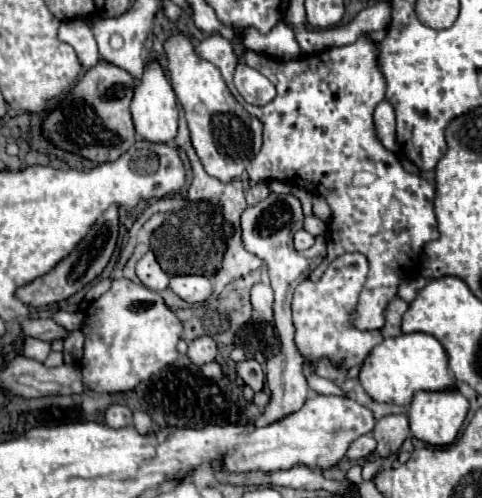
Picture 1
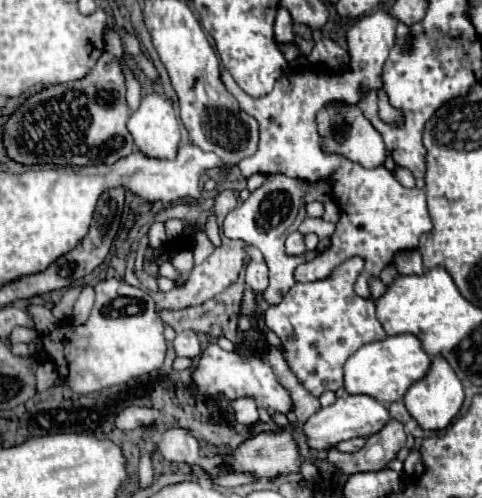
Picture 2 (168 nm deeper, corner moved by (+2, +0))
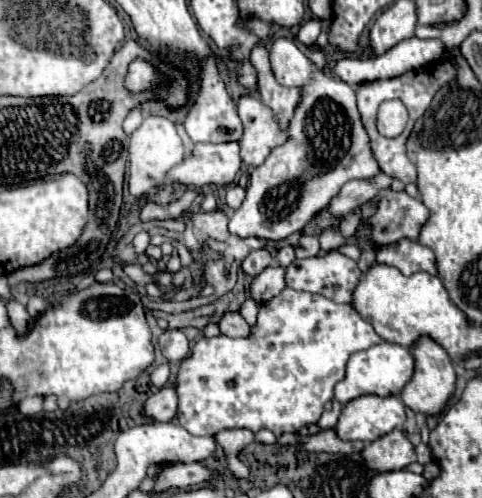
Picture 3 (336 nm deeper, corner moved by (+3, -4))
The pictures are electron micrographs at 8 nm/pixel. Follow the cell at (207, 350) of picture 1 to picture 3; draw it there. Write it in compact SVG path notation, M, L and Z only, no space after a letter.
M167 329L163 331L163 335L159 337L159 345L163 355L173 363L173 361L183 361L187 359L187 355L191 353L189 347L189 339L185 337L183 331L179 329Z

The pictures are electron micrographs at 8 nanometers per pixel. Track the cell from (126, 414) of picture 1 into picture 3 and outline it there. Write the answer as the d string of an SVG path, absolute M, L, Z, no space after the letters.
M163 387L159 393L151 395L145 405L141 415L151 419L151 421L171 421L177 413L177 393L175 387Z

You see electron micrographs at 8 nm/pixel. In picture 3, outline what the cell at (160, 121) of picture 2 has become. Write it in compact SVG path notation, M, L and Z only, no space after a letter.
M149 115L143 119L141 127L133 131L131 145L129 145L129 165L131 165L131 177L129 177L129 191L131 195L145 195L155 191L161 185L167 185L167 171L175 167L183 159L183 143L177 135L175 125L161 115Z

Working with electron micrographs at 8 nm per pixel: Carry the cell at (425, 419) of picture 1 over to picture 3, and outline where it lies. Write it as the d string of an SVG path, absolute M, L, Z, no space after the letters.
M421 337L415 347L413 347L413 357L415 357L415 375L413 379L403 387L401 399L403 403L415 411L415 413L425 413L425 415L441 415L443 409L447 407L449 399L455 393L455 369L451 365L449 355L439 347L433 339Z

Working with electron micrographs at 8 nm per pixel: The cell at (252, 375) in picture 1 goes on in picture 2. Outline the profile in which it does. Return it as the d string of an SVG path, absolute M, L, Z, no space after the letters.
M244 397L240 400L232 402L232 408L236 413L236 421L240 425L254 425L258 421L258 411L256 411L256 404L252 398Z

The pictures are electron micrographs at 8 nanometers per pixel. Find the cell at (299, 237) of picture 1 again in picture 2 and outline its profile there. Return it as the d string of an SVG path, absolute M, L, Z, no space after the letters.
M294 231L292 235L288 235L288 239L286 239L286 253L288 255L300 255L304 251L306 251L306 247L304 247L304 235L300 235L298 231Z

